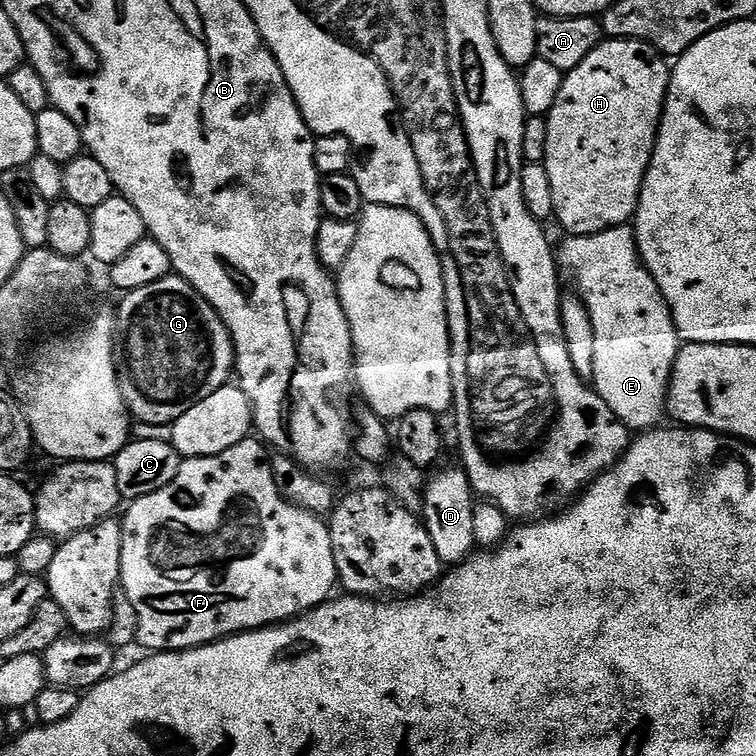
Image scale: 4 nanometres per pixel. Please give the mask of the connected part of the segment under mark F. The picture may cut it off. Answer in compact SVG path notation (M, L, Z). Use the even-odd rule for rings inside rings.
M249 438L238 442L238 446L222 450L222 454L187 457L181 463L174 482L162 486L162 490L154 490L154 494L146 494L131 501L127 507L128 513L122 516L122 558L118 584L126 598L130 600L130 605L134 606L137 614L138 640L149 653L181 652L187 648L200 648L203 644L212 644L215 640L235 636L238 632L267 628L317 608L337 591L334 546L327 523L314 513L291 504L278 490L272 473L269 449L259 439Z

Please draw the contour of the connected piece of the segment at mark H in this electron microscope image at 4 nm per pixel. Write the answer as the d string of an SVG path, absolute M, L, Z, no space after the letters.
M615 38L605 39L582 66L565 75L558 102L546 117L548 133L543 164L546 174L550 174L555 223L560 223L568 236L593 236L602 230L623 228L635 217L668 97L669 75L669 61L653 44Z

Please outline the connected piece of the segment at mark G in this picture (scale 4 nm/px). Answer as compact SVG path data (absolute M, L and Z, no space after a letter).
M169 274L150 286L127 293L118 307L118 320L128 331L128 372L136 388L148 400L131 401L130 412L142 424L166 424L182 418L202 398L210 398L214 390L229 383L228 375L234 372L232 339L222 318L186 281L175 274Z

